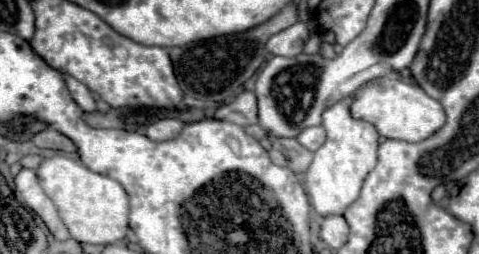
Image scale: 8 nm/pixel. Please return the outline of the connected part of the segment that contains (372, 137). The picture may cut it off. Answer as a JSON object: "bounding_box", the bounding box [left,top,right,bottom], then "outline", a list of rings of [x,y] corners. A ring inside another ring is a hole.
{"bounding_box":[304,96,380,216],"outline":[[[346,96],[338,100],[334,106],[324,110],[322,126],[326,128],[328,142],[332,144],[324,144],[320,150],[314,152],[314,160],[304,176],[306,194],[310,198],[310,204],[320,216],[342,214],[358,198],[366,174],[376,166],[376,150],[378,150],[380,134],[376,126],[364,120],[358,120],[350,114],[352,102],[354,102],[354,96]]]}

